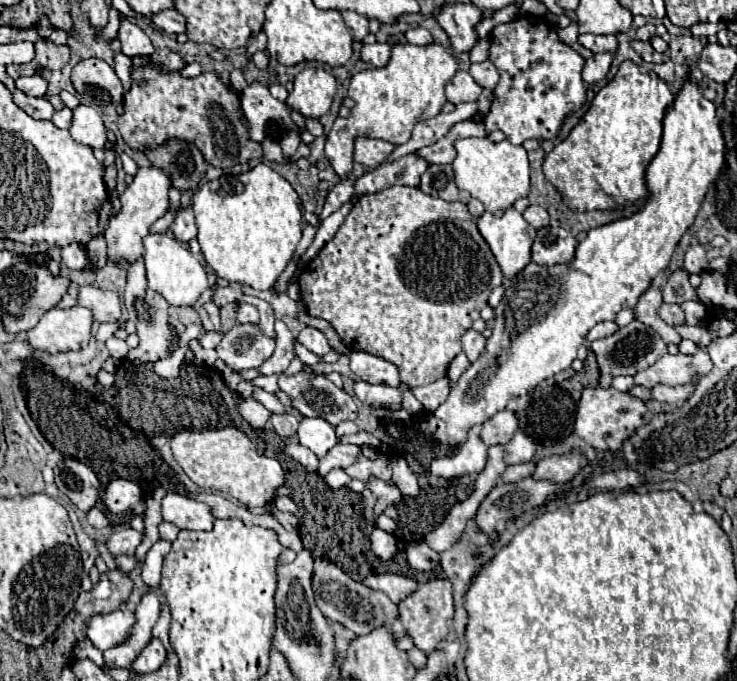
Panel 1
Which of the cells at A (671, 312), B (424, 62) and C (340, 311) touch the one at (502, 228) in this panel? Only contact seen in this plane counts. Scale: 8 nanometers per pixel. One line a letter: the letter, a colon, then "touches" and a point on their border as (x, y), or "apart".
A: apart
B: apart
C: touches (490, 249)

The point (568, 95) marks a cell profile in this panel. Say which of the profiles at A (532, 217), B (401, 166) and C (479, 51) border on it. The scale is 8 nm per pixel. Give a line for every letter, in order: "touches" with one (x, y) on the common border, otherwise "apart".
A: apart
B: touches (422, 158)
C: touches (489, 47)

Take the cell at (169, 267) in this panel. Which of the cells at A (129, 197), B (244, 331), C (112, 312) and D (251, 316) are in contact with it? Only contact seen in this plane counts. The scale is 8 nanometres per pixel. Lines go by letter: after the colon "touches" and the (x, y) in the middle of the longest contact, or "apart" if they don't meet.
A: touches (143, 244)
B: apart
C: apart
D: apart

